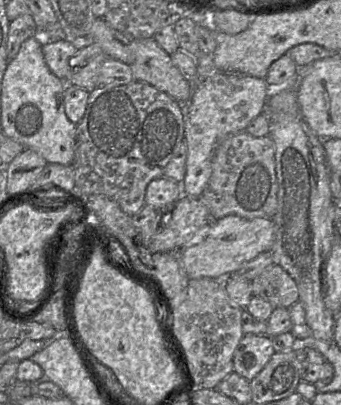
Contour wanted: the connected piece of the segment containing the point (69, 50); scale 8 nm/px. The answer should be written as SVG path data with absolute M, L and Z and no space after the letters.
M68 40L49 41L42 45L46 65L66 85L70 76L70 59L79 50L79 43Z

